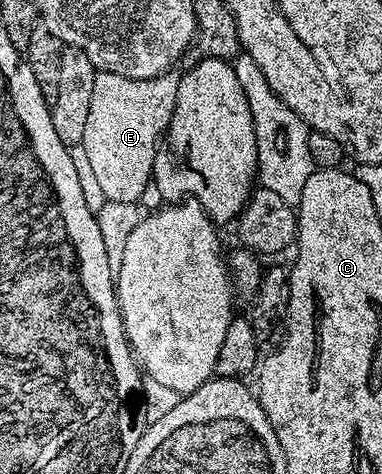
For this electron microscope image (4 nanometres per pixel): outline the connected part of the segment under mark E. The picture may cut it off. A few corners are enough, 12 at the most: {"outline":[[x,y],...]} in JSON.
{"outline":[[99,72],[81,145],[106,200],[140,201],[179,76]]}

